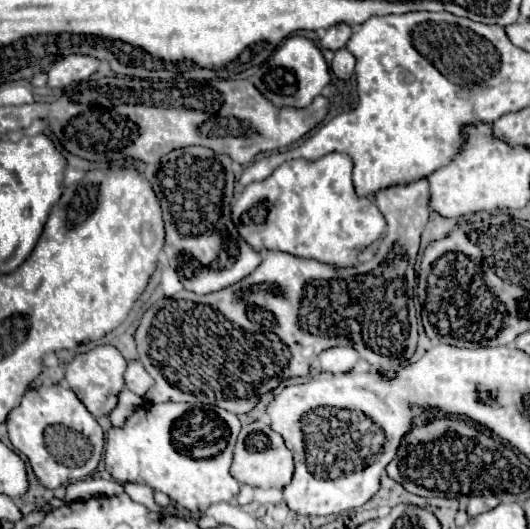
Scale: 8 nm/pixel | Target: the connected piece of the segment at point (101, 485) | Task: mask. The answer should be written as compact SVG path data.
M86 478L82 482L72 482L66 488L66 496L64 500L78 500L78 498L90 498L90 496L98 496L98 494L118 494L118 482L106 482L106 480L98 480L98 478Z

